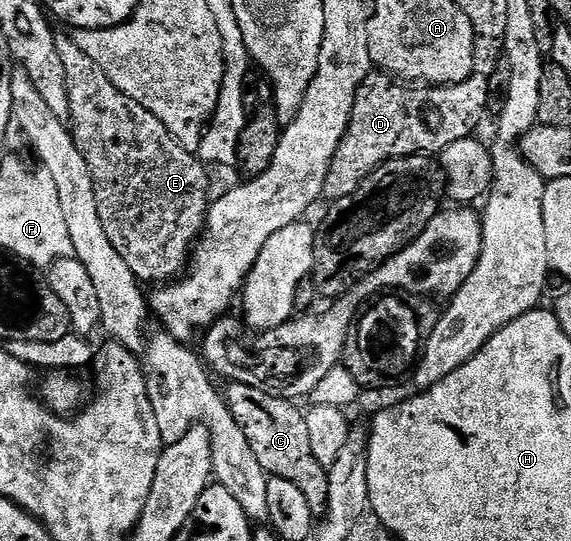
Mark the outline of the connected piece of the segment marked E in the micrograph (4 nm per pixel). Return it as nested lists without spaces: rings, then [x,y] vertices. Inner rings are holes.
[[[56,33],[55,46],[62,56],[62,66],[66,71],[70,131],[90,169],[98,216],[106,238],[110,239],[110,244],[141,283],[154,281],[154,284],[164,284],[177,279],[185,271],[191,250],[208,217],[210,180],[207,167],[195,153],[186,151],[150,110],[146,110],[129,95],[122,94],[102,70],[102,66],[79,49],[70,34]]]

